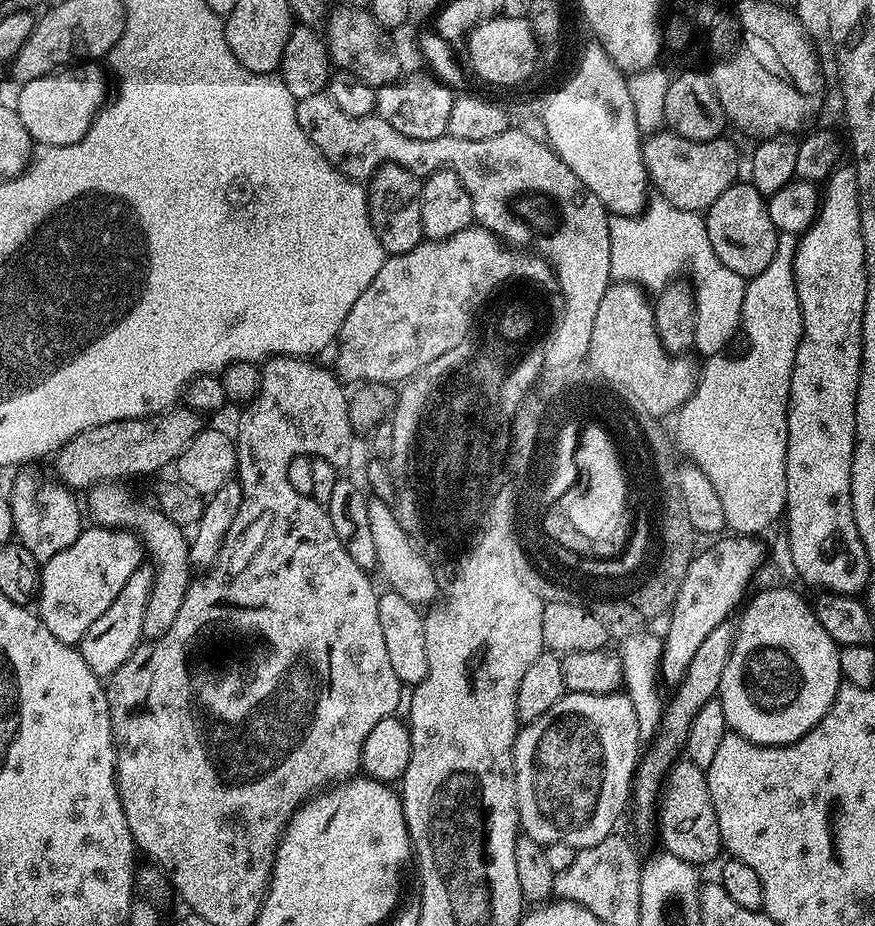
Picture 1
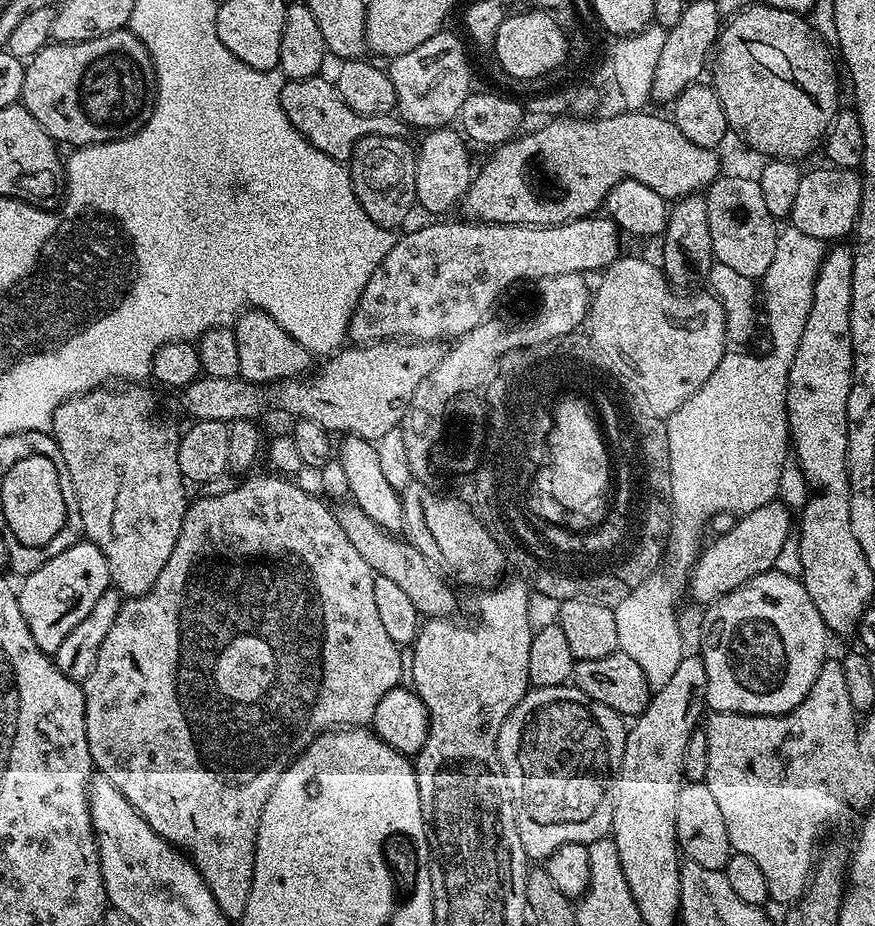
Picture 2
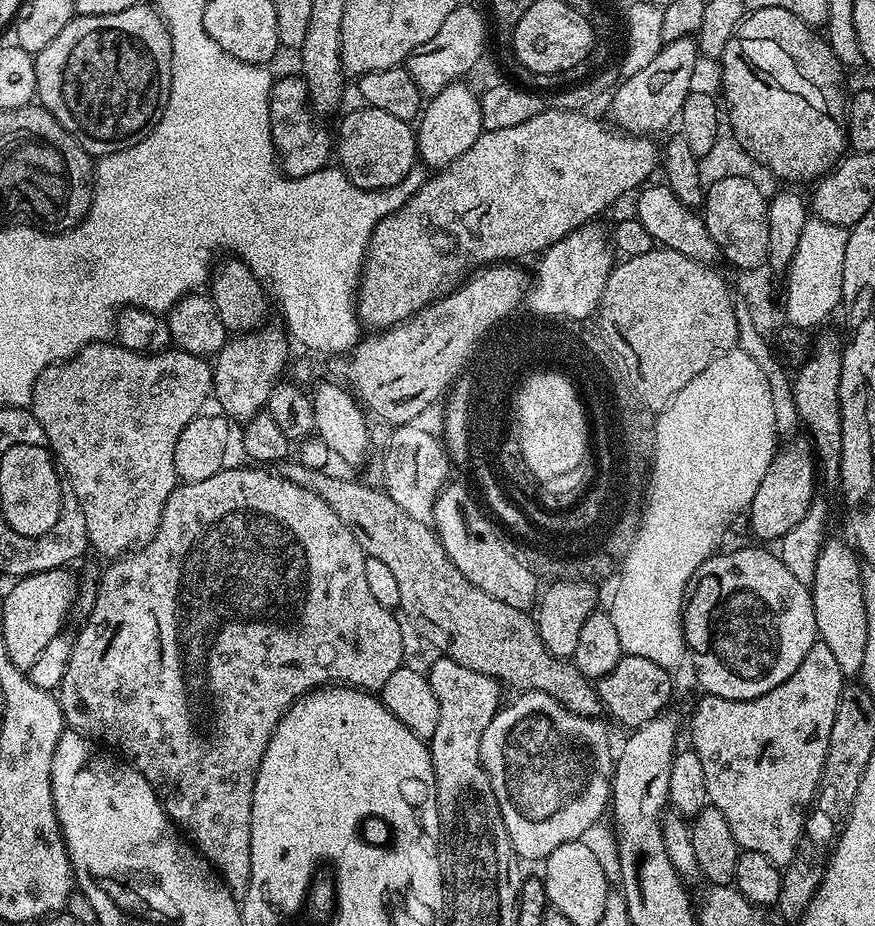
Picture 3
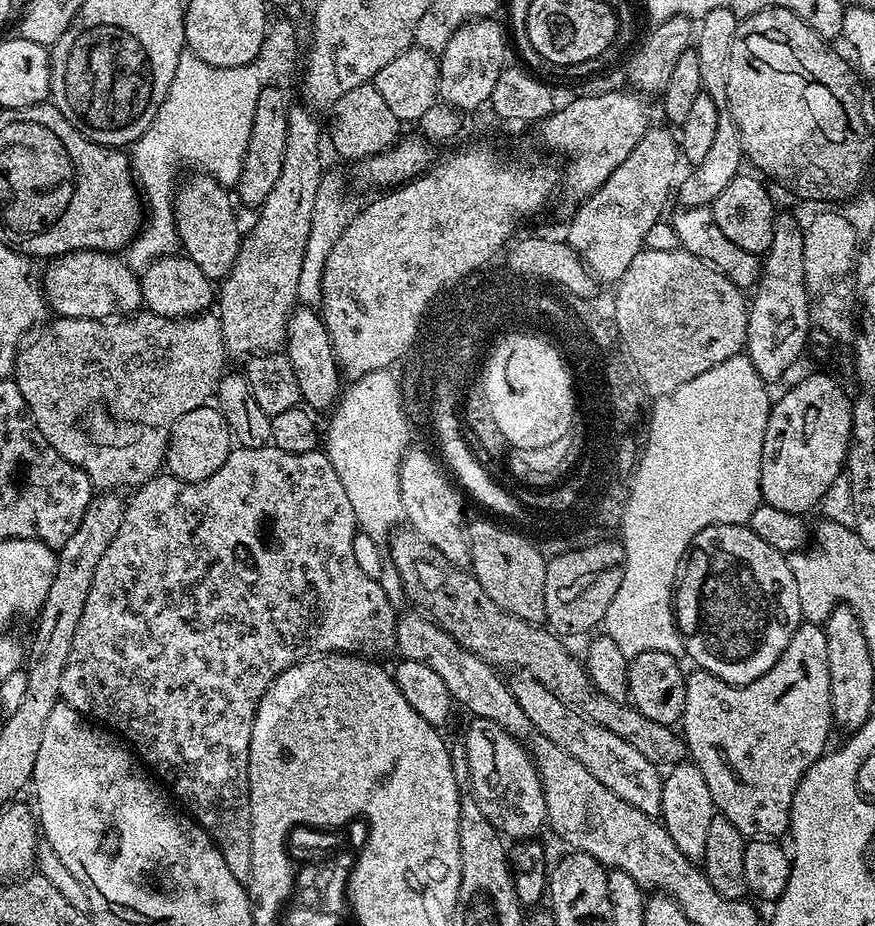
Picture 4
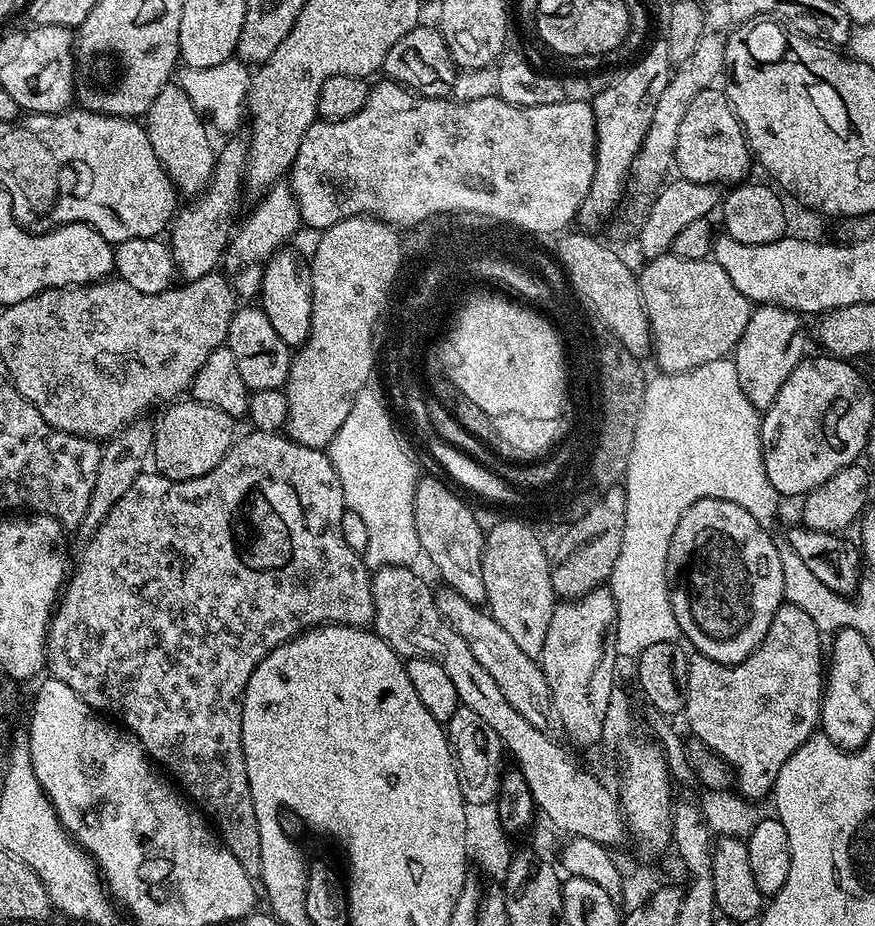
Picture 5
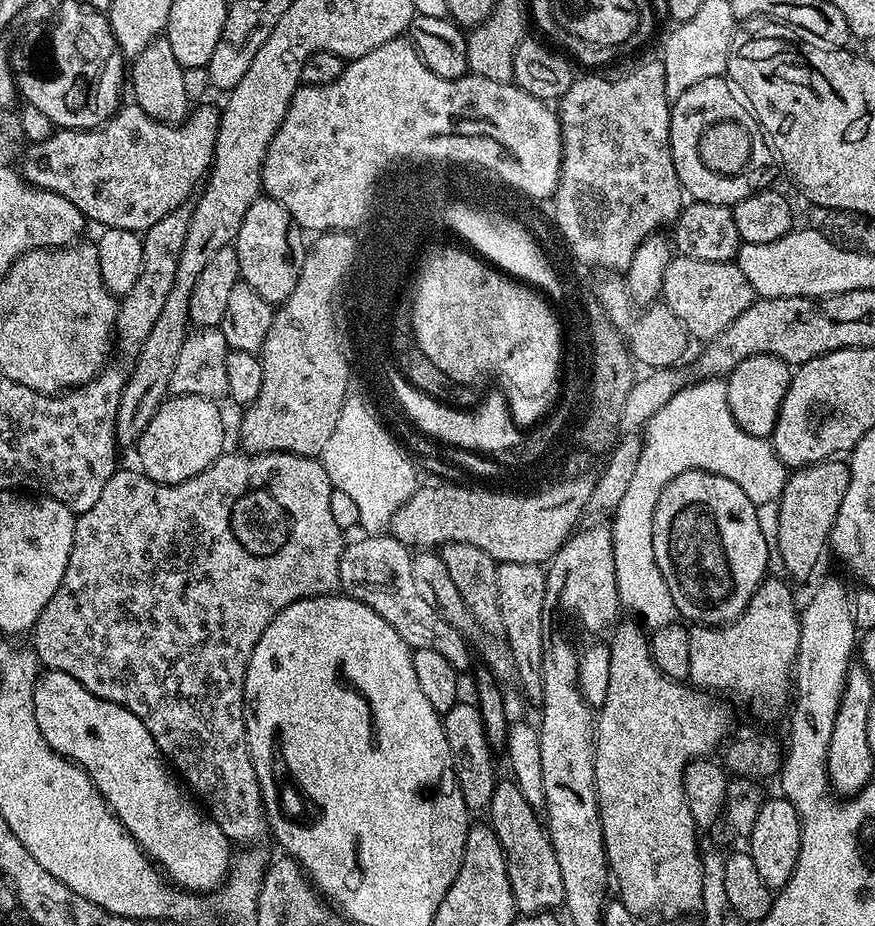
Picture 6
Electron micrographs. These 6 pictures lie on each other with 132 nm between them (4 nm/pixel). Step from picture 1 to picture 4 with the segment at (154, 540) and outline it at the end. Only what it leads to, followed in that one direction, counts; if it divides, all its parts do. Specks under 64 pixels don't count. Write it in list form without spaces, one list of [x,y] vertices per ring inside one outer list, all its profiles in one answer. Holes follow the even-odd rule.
[[[141,310],[131,316],[111,320],[75,320],[69,316],[50,320],[31,337],[33,340],[29,339],[16,354],[14,379],[18,390],[22,390],[22,398],[26,398],[26,406],[28,413],[32,415],[32,421],[38,426],[42,438],[46,438],[46,442],[50,442],[50,446],[54,446],[54,450],[58,450],[58,454],[62,454],[62,458],[66,458],[66,462],[78,466],[86,473],[93,489],[124,490],[120,488],[128,488],[127,490],[135,490],[139,488],[165,467],[164,455],[168,449],[168,439],[174,430],[174,422],[178,422],[178,418],[182,418],[182,414],[190,414],[190,410],[205,407],[213,399],[216,385],[220,383],[220,377],[226,371],[226,365],[224,365],[226,353],[222,342],[219,315],[201,314],[175,320]]]

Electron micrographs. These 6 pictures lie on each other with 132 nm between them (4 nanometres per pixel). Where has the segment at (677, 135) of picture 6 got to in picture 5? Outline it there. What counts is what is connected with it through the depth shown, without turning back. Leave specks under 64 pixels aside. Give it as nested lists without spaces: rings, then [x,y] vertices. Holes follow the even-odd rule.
[[[716,86],[703,88],[694,98],[694,102],[690,102],[690,107],[686,109],[686,115],[682,118],[682,126],[678,126],[678,146],[676,147],[674,168],[683,179],[690,182],[732,186],[747,177],[744,175],[748,172],[750,149],[748,146],[742,146],[742,142],[740,142],[744,136],[744,128],[740,124],[739,118],[736,117],[736,112],[732,109],[727,91],[720,89],[719,92],[718,89],[719,87]]]

